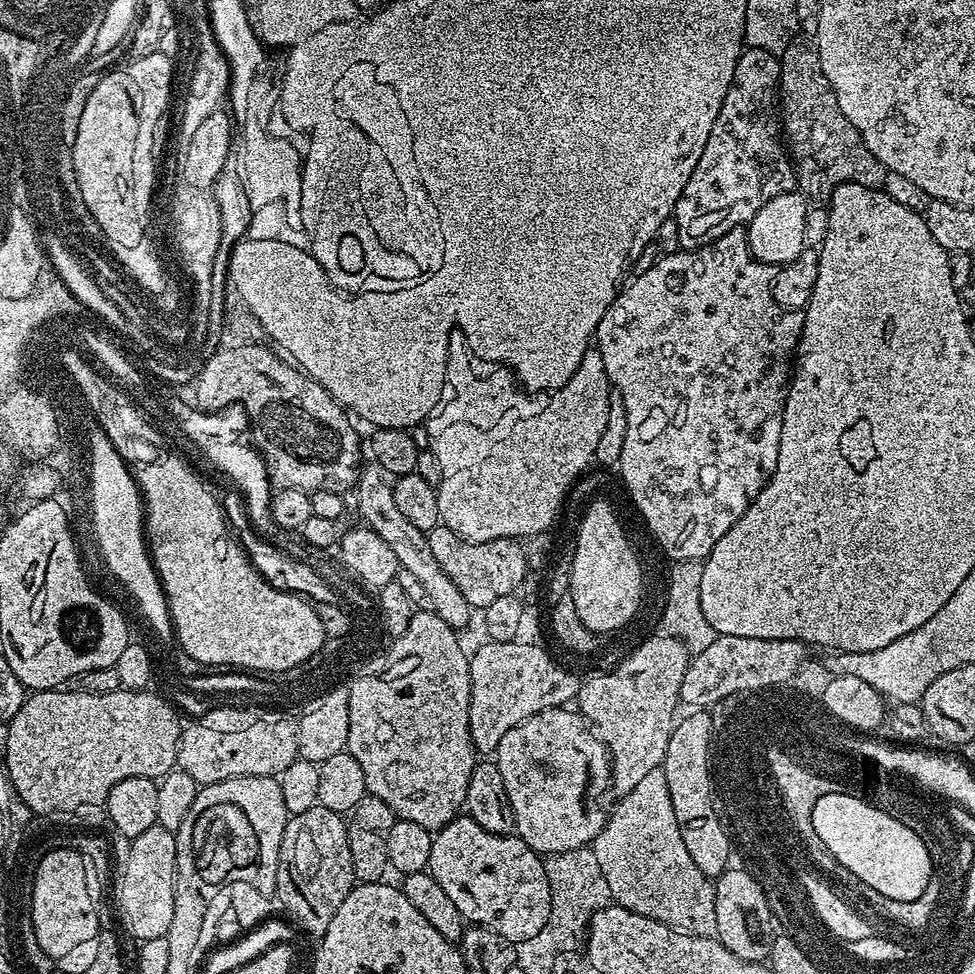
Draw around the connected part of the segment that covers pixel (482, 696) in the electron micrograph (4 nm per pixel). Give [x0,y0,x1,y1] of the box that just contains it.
[468,642,578,753]

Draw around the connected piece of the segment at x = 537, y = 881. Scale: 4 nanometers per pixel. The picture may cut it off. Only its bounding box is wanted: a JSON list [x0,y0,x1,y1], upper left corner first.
[427,814,552,942]

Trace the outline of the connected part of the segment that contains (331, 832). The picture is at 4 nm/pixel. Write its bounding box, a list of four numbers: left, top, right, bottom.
[275,806,354,938]

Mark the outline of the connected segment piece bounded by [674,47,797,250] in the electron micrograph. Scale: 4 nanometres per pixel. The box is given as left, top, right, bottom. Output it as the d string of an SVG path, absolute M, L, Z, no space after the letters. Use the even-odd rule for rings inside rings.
M745 47L738 58L738 66L734 66L734 78L730 90L726 90L726 98L722 98L722 110L718 110L718 118L714 118L710 138L706 138L702 158L698 158L698 166L694 166L694 174L690 174L690 182L686 182L676 203L674 217L681 249L702 248L732 228L747 225L766 202L797 187L796 173L782 139L782 120L778 115L779 86L777 53Z

